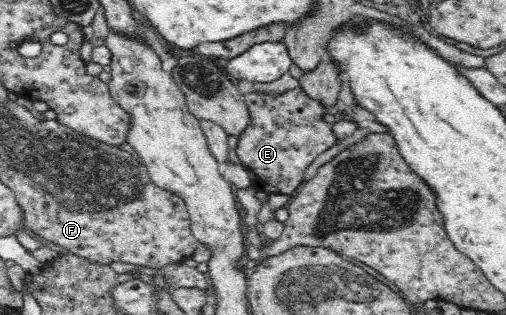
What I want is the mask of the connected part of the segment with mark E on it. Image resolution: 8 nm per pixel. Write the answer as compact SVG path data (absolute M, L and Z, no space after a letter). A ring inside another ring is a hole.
M302 85L293 87L292 90L275 92L272 90L255 90L243 95L245 103L251 111L252 126L242 138L239 138L237 155L242 161L248 175L252 178L253 187L267 194L275 193L292 196L302 184L302 177L307 168L320 154L335 146L338 139L333 134L333 125L324 120L326 103L319 98L312 98Z

